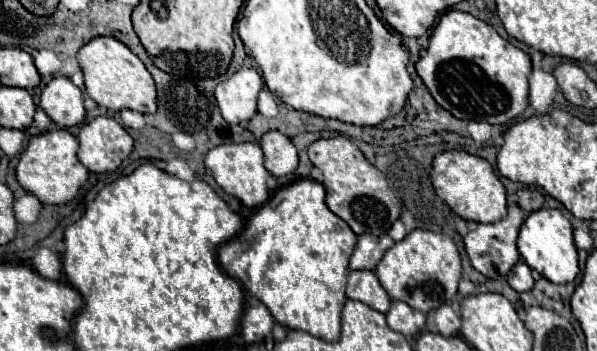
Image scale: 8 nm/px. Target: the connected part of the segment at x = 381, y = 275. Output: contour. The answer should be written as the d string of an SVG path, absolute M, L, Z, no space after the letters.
M417 228L385 252L383 260L375 268L375 274L391 300L401 300L427 314L429 310L449 304L457 294L457 284L461 280L461 258L455 242L447 234Z

